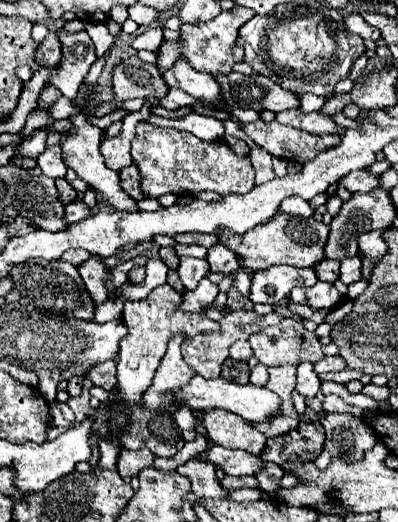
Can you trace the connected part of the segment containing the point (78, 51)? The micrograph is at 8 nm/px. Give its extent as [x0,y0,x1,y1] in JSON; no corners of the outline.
[50,30,96,98]

